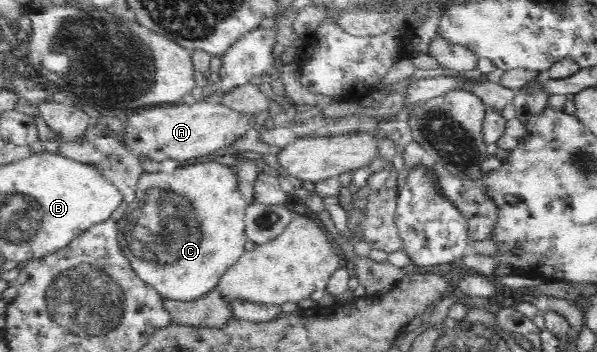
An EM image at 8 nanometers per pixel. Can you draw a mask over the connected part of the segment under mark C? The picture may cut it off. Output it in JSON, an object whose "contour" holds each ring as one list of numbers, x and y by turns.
{"contour":[[213,159,178,166,175,173,144,172,137,184,136,199,129,204,125,219,118,223,119,243,138,277,155,287,162,297,194,301,217,288,221,277,246,251,246,209,239,189,239,176,234,166,219,164]]}

